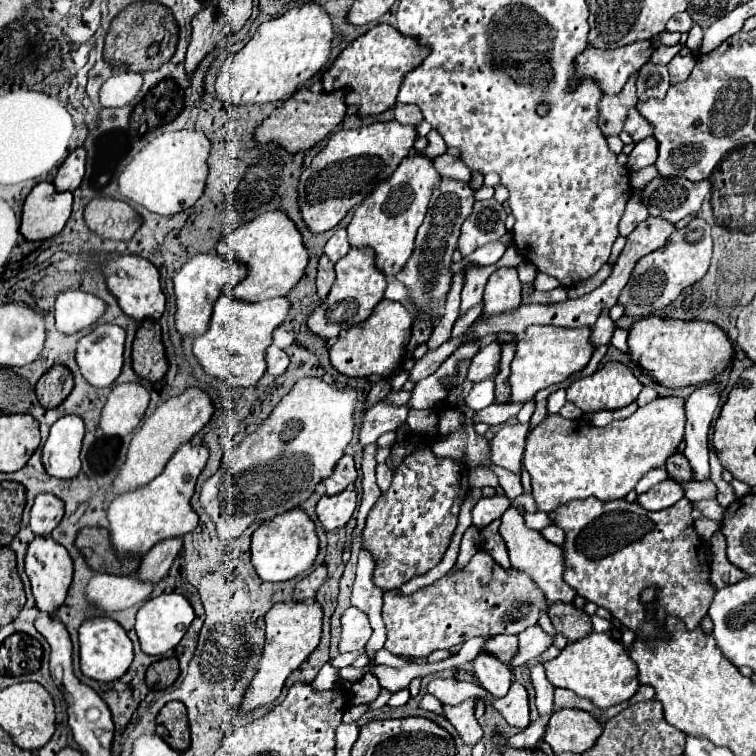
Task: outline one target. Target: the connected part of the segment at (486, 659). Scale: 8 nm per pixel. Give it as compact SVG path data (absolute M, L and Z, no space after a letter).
M489 652L477 654L473 660L473 672L479 678L481 686L491 692L493 696L505 696L509 686L511 686L511 670L507 668L505 662L501 662L497 656Z

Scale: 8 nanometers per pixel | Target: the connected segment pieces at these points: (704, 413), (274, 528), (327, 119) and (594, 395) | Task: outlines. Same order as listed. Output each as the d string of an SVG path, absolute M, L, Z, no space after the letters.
M717 382L697 388L685 402L687 426L685 426L685 456L691 462L695 480L709 478L709 428L719 406L721 390Z
M291 508L271 520L259 524L251 536L251 558L261 580L283 582L291 580L305 570L309 570L319 552L319 540L315 534L315 524L303 508Z
M297 90L289 100L285 100L261 126L257 126L255 136L259 142L277 142L287 152L295 154L301 150L313 148L317 142L327 138L339 122L345 118L347 104L343 92L311 92L311 90Z
M607 362L593 376L575 380L567 388L567 400L583 412L617 410L635 402L641 388L641 382L627 366Z

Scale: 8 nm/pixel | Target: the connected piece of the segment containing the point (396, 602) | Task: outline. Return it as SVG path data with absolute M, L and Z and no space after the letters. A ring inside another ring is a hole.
M479 550L471 562L455 572L451 570L439 582L417 590L415 594L399 594L399 590L383 592L383 622L387 628L385 648L395 656L427 658L433 650L455 648L473 636L497 636L519 634L527 626L537 624L539 612L547 610L543 592L519 570L487 570L487 562L493 562L491 554ZM491 582L491 586L483 586Z

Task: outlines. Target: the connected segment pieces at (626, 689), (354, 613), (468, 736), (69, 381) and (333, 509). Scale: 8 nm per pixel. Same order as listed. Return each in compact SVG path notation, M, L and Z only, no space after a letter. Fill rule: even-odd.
M597 632L577 642L569 642L557 658L545 662L545 672L553 686L573 690L577 696L591 700L601 710L631 700L639 688L637 666L625 646L615 642L611 636Z
M351 606L341 616L341 642L339 652L355 652L361 650L367 640L371 638L373 628L369 624L369 618L359 608Z
M473 698L457 706L443 706L443 714L453 722L465 744L477 744L483 738L483 728L473 716L473 706L475 706Z
M51 366L37 382L37 400L43 408L57 408L73 390L73 374L65 366Z
M343 490L335 496L323 496L317 504L317 516L325 530L341 528L349 522L357 508L357 492Z

